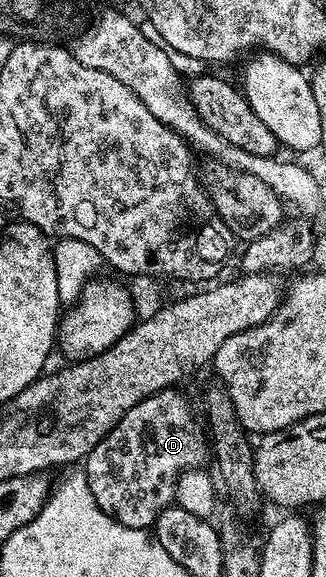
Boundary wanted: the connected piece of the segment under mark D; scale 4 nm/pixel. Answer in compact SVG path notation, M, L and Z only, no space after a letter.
M177 388L160 390L135 404L135 408L126 412L119 424L115 424L113 431L99 440L99 444L95 444L93 451L83 460L85 486L91 488L93 502L99 504L102 512L108 518L115 519L119 526L149 530L156 523L157 517L174 505L178 478L186 470L204 467L205 457L210 457L206 435L193 419L193 406L179 391Z

